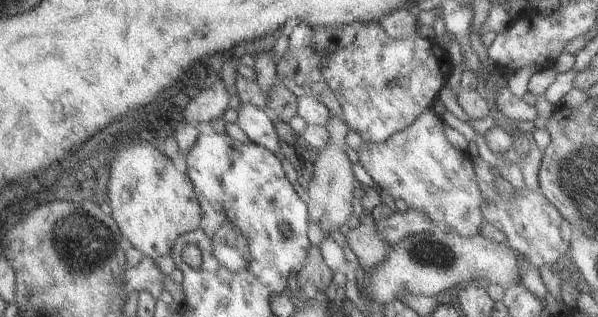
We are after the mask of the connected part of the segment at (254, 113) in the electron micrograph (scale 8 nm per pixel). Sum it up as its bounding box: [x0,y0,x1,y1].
[237,103,278,153]

